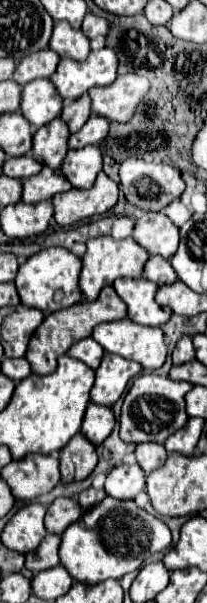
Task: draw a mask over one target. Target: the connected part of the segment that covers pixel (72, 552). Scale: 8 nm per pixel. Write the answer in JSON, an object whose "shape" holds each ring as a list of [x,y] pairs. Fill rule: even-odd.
{"shape":[[[105,497],[65,529],[61,535],[59,557],[73,581],[95,585],[105,579],[121,579],[125,573],[139,569],[147,557],[165,551],[169,545],[171,531],[163,521],[137,507],[133,501]]]}

